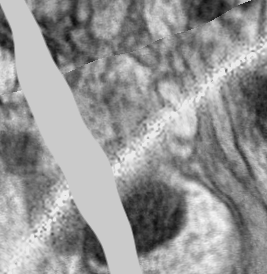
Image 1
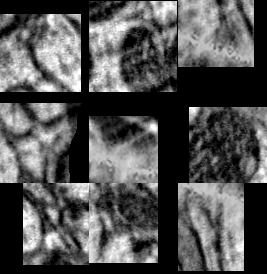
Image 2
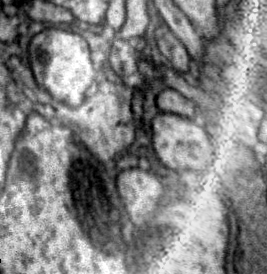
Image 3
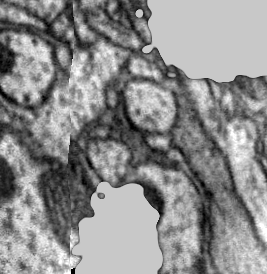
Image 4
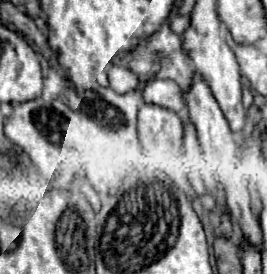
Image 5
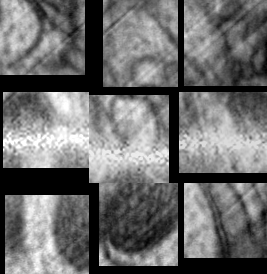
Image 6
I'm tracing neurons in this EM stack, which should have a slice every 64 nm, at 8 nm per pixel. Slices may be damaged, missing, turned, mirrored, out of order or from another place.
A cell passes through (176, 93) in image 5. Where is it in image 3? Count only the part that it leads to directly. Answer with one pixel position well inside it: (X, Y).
(170, 101)

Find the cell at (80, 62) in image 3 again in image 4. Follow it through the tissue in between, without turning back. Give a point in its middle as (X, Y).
(22, 63)

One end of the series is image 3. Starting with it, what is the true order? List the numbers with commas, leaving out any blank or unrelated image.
3, 4, 1, 6, 2, 5

